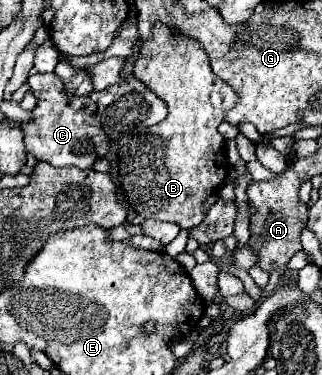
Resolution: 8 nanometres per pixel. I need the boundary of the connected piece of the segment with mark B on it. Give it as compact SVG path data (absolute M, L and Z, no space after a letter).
M162 23L152 29L152 39L144 43L142 57L134 65L134 77L138 77L138 81L142 81L166 103L168 115L164 121L148 127L144 133L130 133L114 141L118 147L120 191L128 207L136 215L154 221L172 221L180 229L192 229L206 217L206 199L226 183L230 165L226 163L226 145L224 137L218 133L218 125L224 121L226 113L238 103L238 93L226 81L218 79L212 73L208 57L196 41L174 35Z

